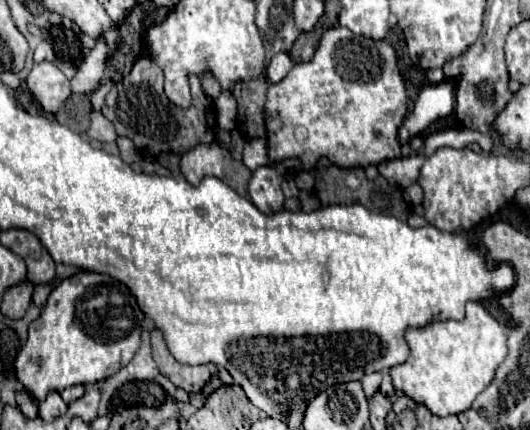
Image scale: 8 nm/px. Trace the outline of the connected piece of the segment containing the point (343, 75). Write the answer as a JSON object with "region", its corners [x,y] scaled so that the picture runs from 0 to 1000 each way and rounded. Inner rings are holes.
{"region":[[[628,60],[609,74],[602,112],[583,144],[557,149],[530,191],[511,195],[504,209],[500,293],[508,367],[511,377],[530,377],[538,367],[568,367],[575,353],[587,353],[594,363],[617,363],[640,391],[711,386],[757,363],[749,302],[764,265],[764,195],[749,158],[742,107],[726,93],[670,84],[655,65]]]}

